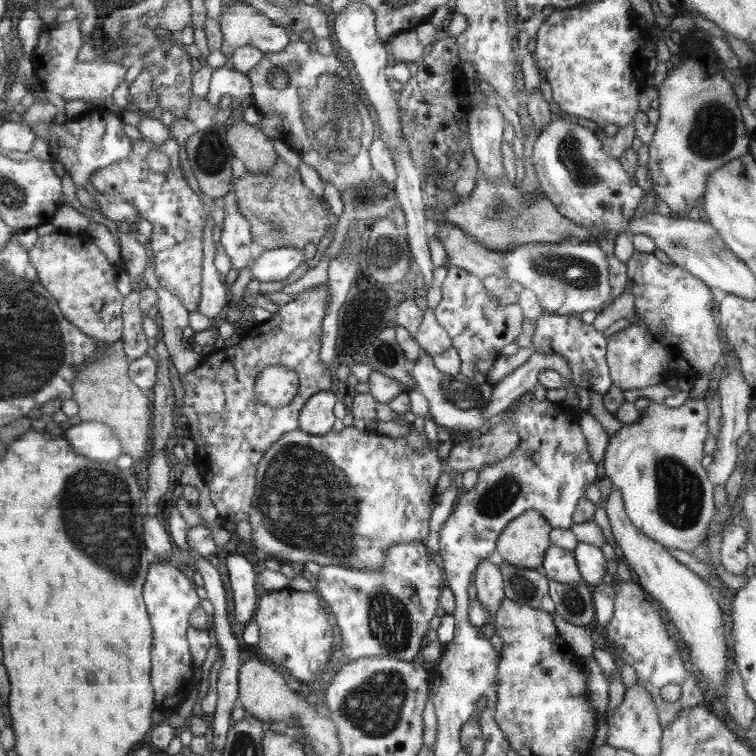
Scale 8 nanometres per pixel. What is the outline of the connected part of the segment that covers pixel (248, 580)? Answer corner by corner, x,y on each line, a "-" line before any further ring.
228,555
226,557
230,578
230,590
234,600
234,618
246,625
253,620
257,608
256,572
245,556

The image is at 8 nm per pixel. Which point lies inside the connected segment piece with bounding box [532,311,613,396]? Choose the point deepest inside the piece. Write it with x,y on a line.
584,347

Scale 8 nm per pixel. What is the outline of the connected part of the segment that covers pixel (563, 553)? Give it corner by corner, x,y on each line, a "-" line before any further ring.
552,543
547,548
543,566
550,582
552,580
566,583
583,582
583,575
579,571
578,561
574,560
574,554
559,545

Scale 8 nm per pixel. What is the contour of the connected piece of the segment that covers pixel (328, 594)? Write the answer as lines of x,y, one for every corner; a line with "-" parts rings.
410,541
410,543
400,543
392,545
387,552
387,564
382,567
380,571
370,571
367,569
345,569
343,565
324,565
321,566
319,575
317,577
315,591
320,593
320,597
323,598
324,603
328,604
329,609
332,611
334,625
338,628
339,637
342,639
342,652
344,652
345,661
355,662
359,659
373,658
376,656
392,656
396,657
402,661
414,661
414,656
422,650
422,640
430,628
430,620
436,616
436,610
438,610
438,598
440,597
440,592
444,590
444,580
442,580
442,570
430,560
428,552
426,552
426,546
424,546
423,541

